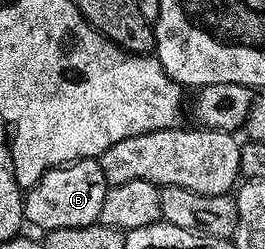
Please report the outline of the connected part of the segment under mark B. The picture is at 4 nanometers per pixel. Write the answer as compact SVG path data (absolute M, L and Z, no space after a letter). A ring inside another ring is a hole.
M80 158L68 162L66 166L54 166L26 191L23 200L24 219L30 225L32 222L39 232L91 226L99 221L101 203L105 201L108 185L105 172L101 172L101 164L94 158Z

